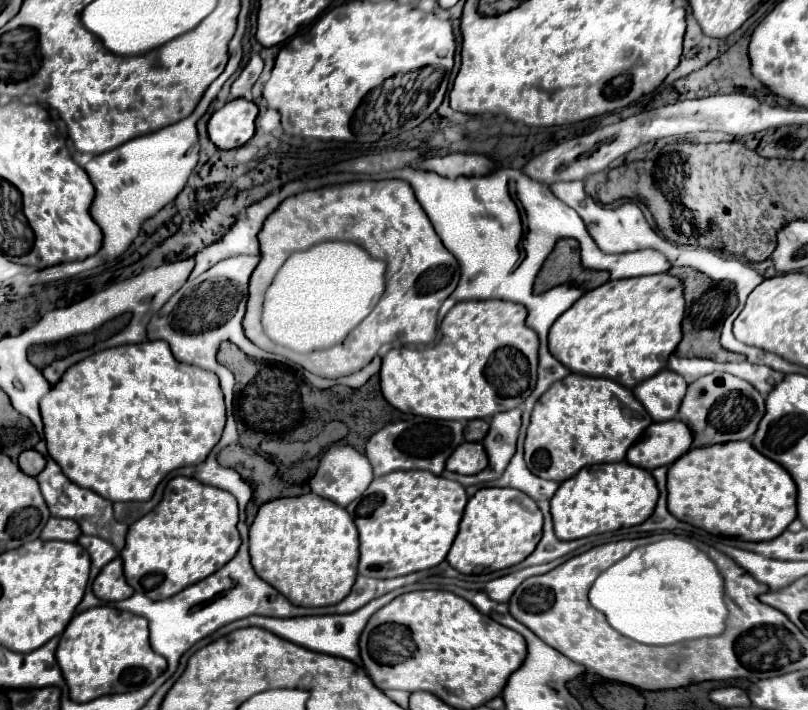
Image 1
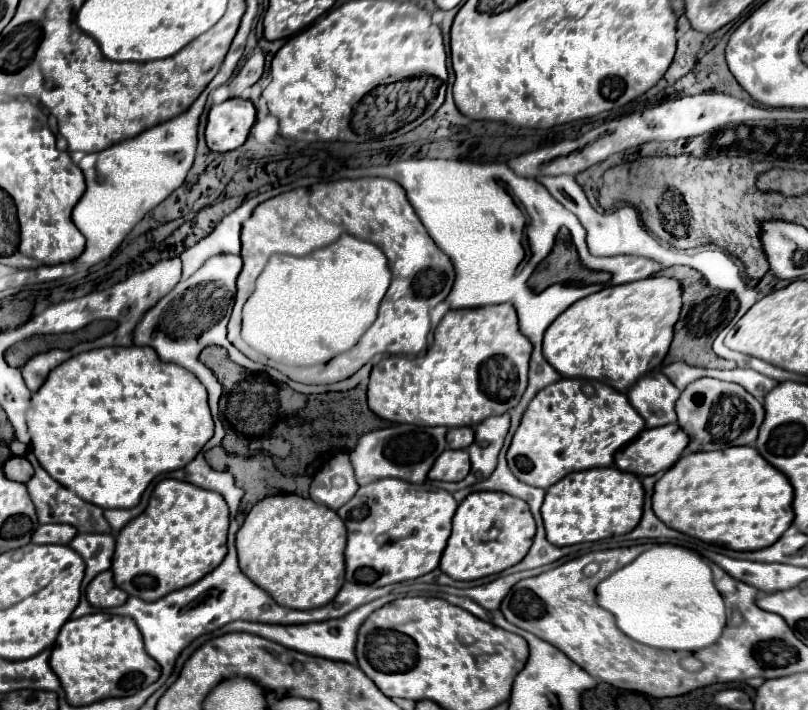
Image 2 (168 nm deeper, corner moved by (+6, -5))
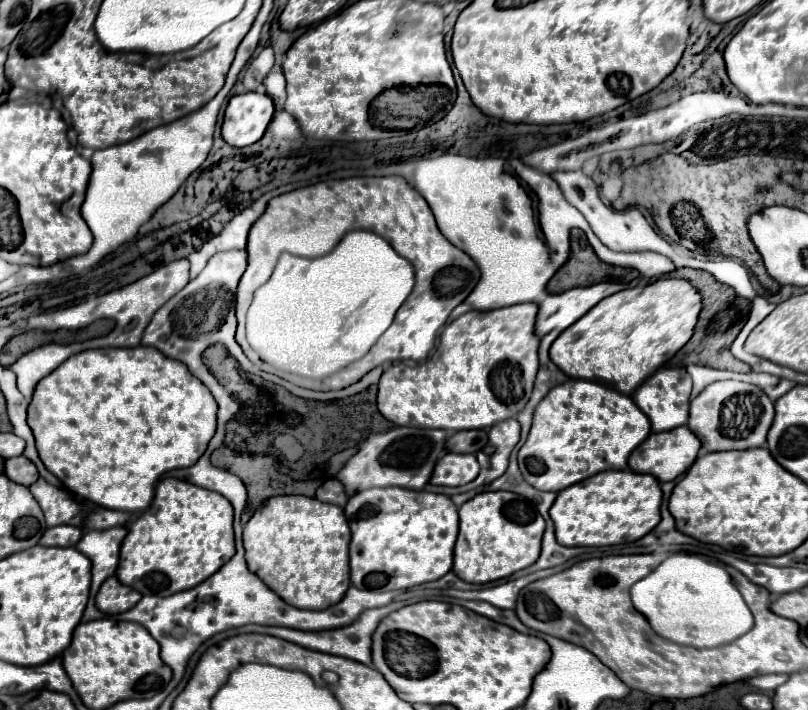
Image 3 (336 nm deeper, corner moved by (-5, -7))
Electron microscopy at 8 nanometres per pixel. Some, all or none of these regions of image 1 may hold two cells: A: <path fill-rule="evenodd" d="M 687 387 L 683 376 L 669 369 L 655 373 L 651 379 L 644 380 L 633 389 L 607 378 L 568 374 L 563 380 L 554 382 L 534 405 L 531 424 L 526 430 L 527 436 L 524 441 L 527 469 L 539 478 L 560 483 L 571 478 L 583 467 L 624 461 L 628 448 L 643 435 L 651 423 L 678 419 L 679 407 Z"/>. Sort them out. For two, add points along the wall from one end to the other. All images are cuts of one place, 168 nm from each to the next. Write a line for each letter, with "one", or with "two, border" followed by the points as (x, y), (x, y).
A: two, border (632, 389), (632, 394), (647, 412), (652, 422)

